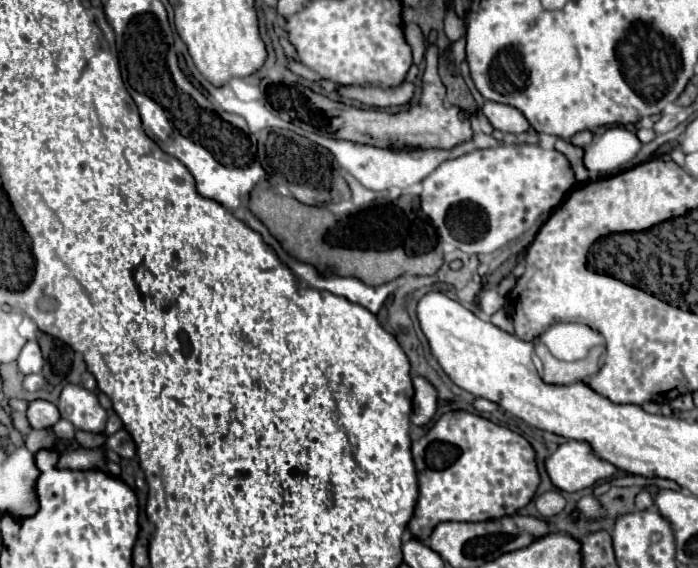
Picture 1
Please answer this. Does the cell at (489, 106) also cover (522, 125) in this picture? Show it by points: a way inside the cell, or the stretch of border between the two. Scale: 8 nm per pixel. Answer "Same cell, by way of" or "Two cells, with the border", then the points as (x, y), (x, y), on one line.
Same cell, by way of (506, 115)

